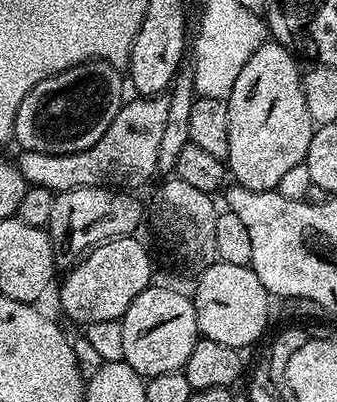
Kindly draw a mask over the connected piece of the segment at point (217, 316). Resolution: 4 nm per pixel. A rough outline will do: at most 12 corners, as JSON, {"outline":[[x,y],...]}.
{"outline":[[215,261],[192,298],[201,338],[239,349],[266,331],[253,267]]}

